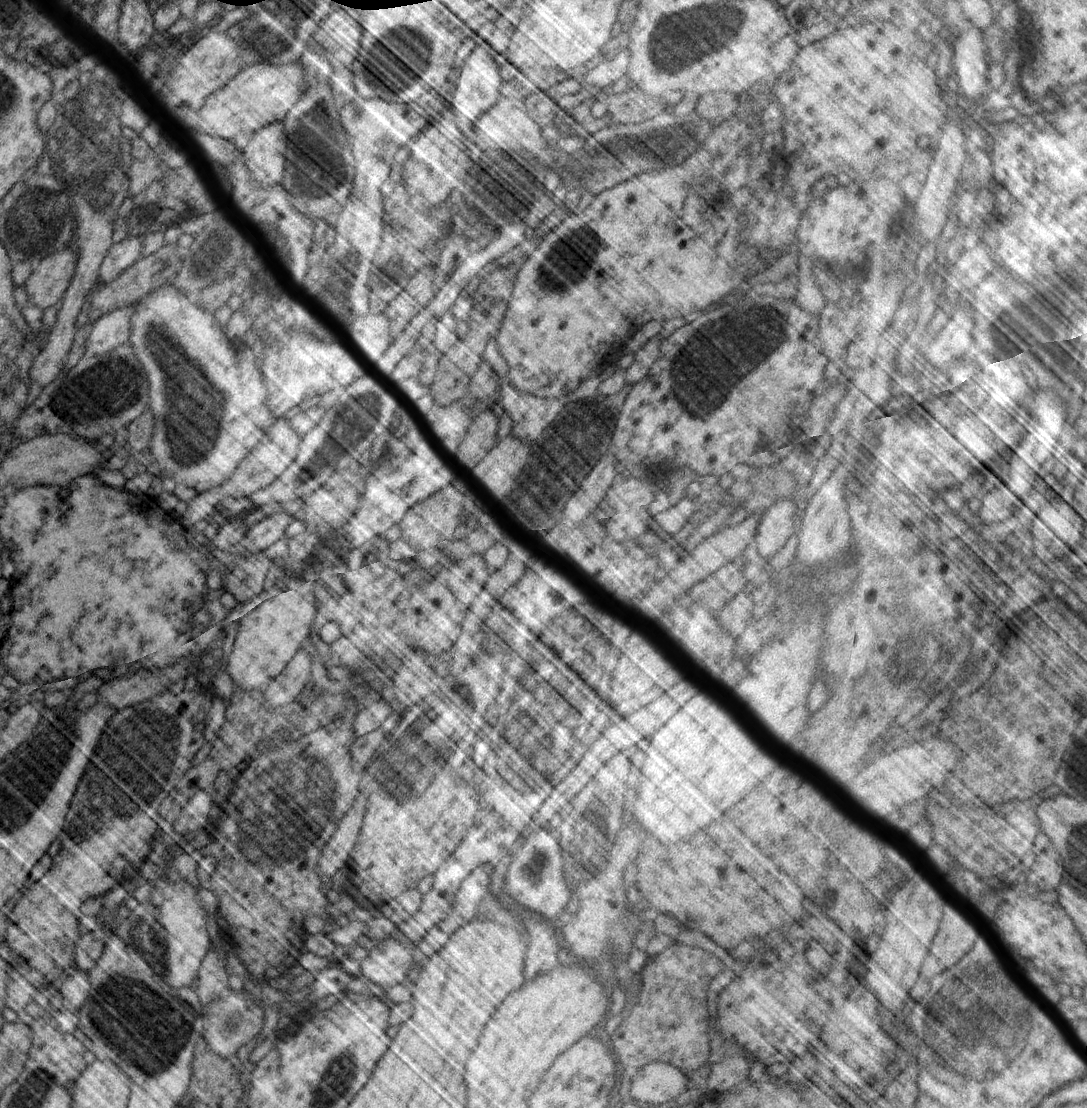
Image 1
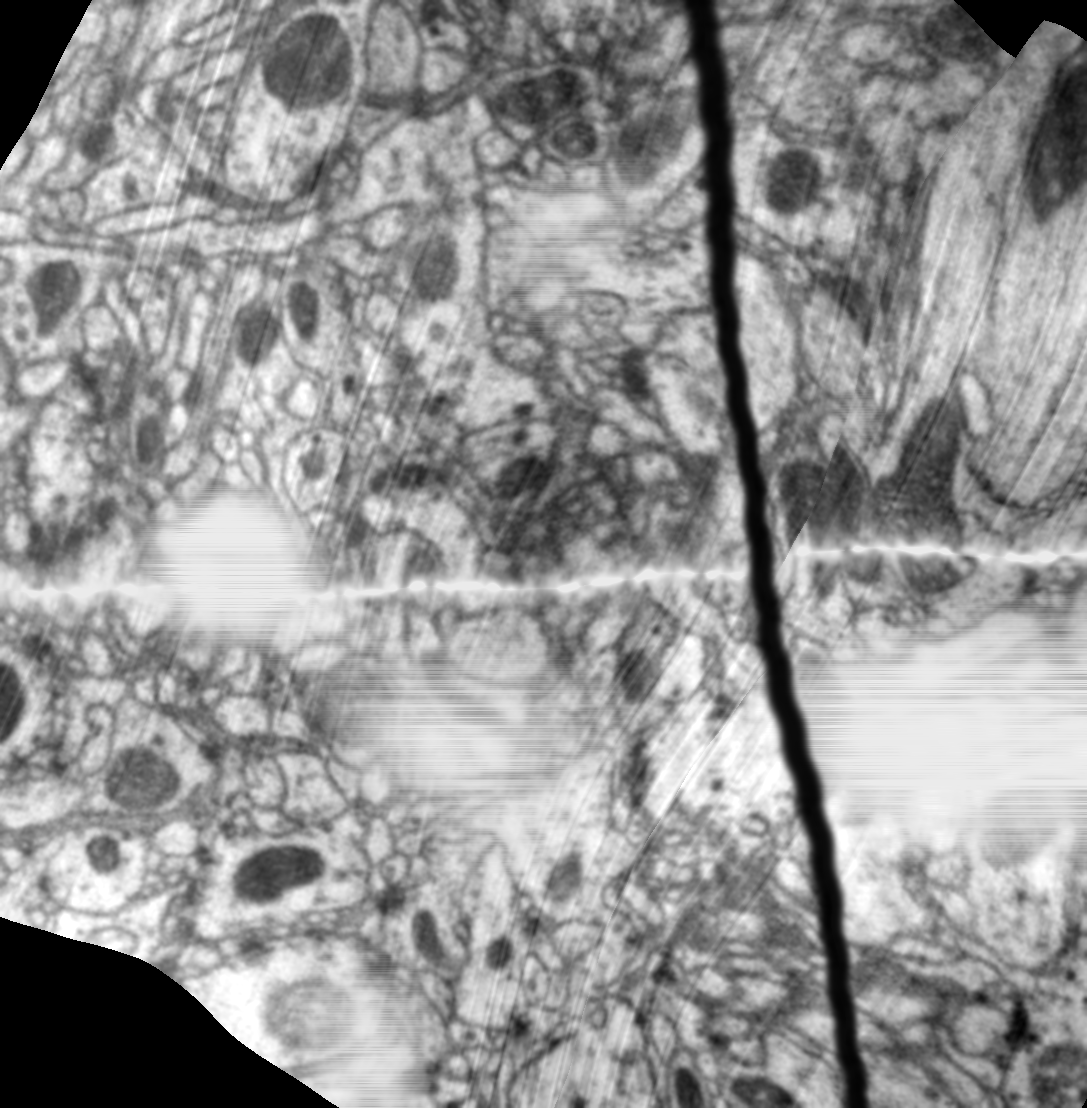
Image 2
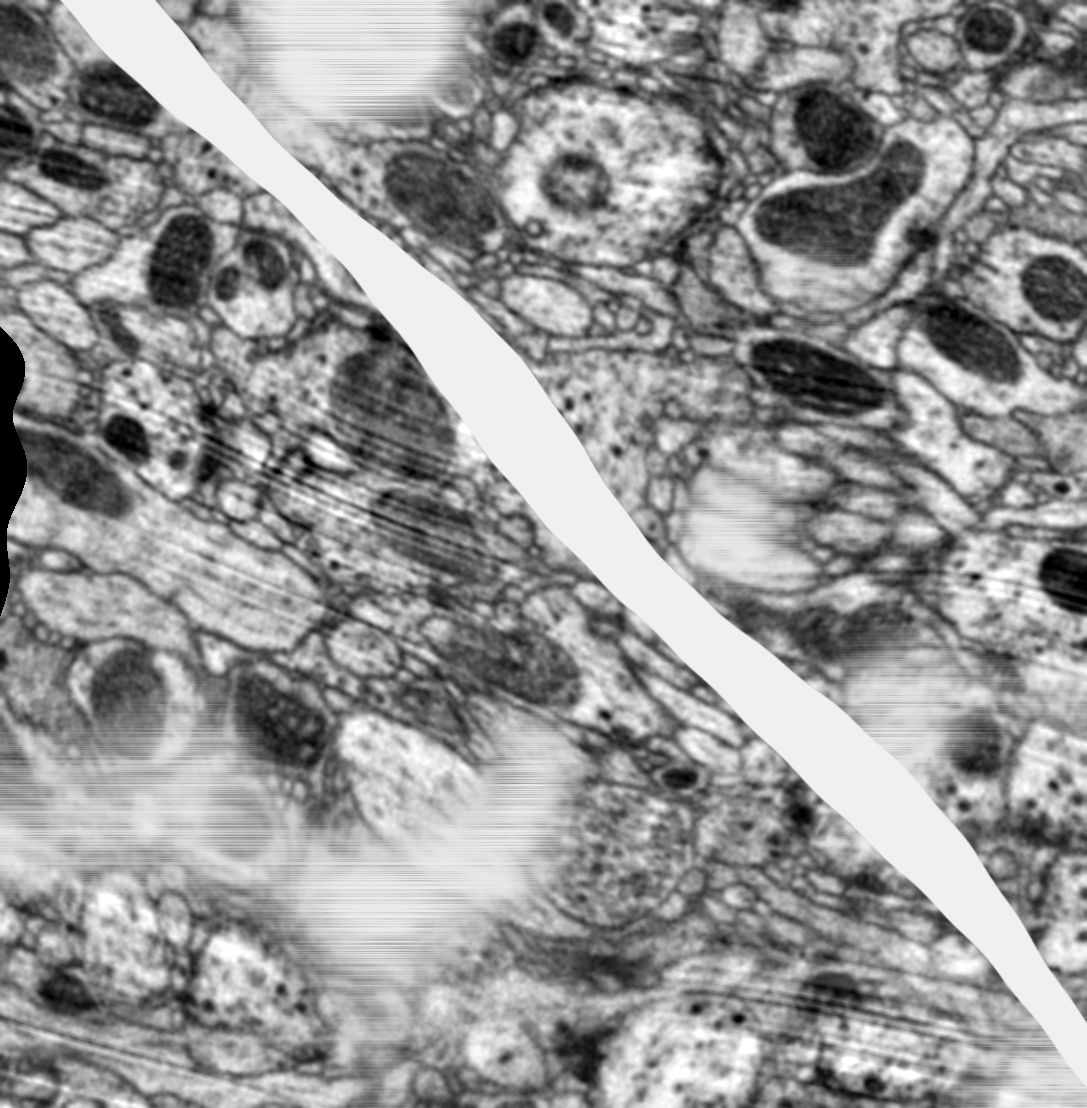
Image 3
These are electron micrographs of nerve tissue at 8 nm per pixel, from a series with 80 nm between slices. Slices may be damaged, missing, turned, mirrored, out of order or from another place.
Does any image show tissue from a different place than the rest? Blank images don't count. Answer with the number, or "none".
2

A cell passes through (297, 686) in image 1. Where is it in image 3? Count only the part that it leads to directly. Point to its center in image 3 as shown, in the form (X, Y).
(512, 325)

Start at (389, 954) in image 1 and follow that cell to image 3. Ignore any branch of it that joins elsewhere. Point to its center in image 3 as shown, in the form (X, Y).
(240, 501)

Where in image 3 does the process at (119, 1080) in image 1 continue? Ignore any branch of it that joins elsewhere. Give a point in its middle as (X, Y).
(75, 243)

